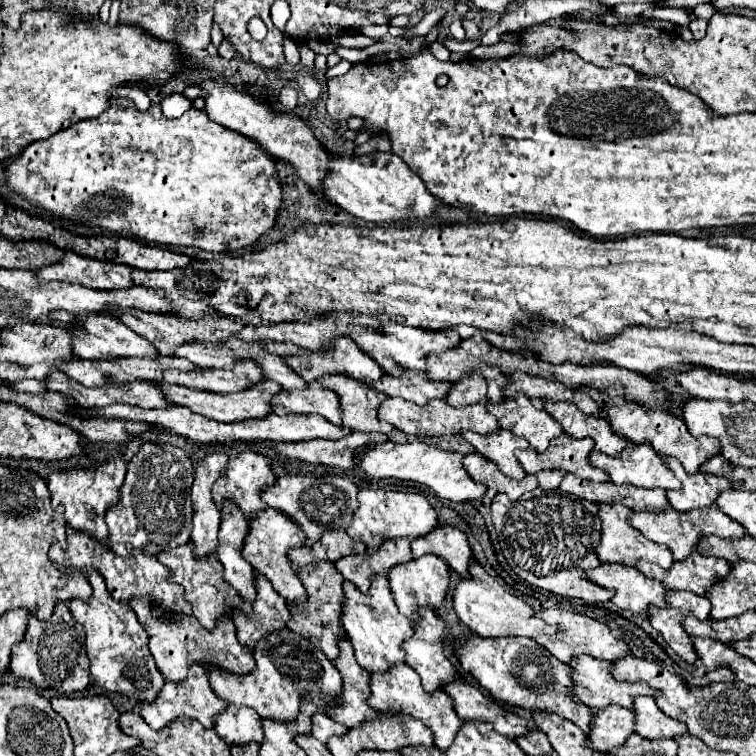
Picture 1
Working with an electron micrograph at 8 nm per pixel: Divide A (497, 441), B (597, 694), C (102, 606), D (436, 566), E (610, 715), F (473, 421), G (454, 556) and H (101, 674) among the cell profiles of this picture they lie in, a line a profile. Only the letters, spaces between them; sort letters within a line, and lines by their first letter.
A
B
C H
D
E
F
G

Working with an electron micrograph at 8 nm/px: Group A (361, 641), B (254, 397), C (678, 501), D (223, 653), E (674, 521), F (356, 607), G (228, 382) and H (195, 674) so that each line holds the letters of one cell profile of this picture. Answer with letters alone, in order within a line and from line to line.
A F
B
C
D
E
G
H

